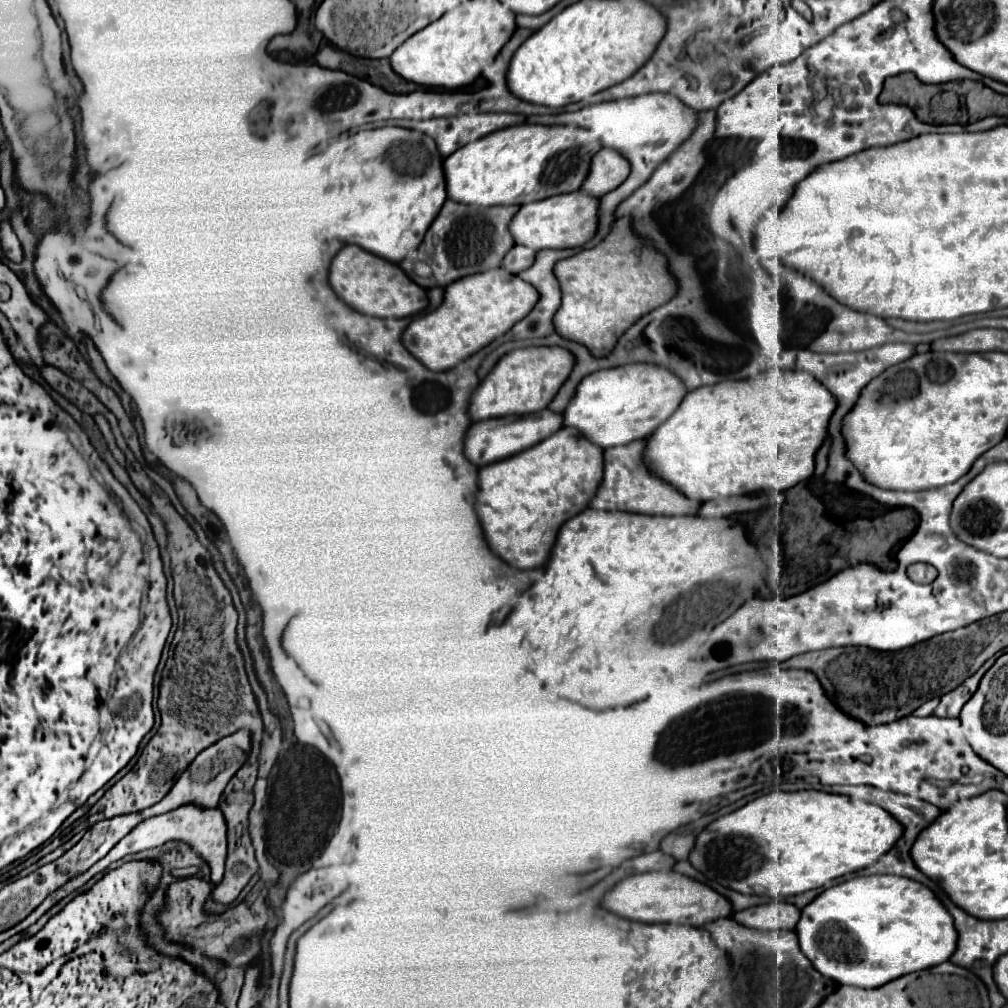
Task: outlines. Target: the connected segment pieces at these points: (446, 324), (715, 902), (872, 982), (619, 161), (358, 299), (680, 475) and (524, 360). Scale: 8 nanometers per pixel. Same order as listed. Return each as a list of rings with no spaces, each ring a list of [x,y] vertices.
[[[503,268],[465,276],[445,288],[445,300],[437,310],[423,314],[409,324],[403,342],[429,370],[443,372],[511,330],[517,320],[523,320],[533,310],[533,304],[537,304],[537,292]]]
[[[647,872],[629,876],[605,894],[603,908],[635,922],[675,922],[687,926],[705,926],[733,914],[733,906],[725,896],[679,872]]]
[[[865,874],[845,880],[821,892],[811,904],[801,910],[801,920],[795,926],[799,946],[809,956],[817,972],[839,984],[857,988],[879,988],[899,976],[927,970],[947,962],[957,948],[957,930],[953,916],[933,890],[921,882],[893,874]]]
[[[605,148],[593,158],[591,172],[581,190],[599,198],[605,196],[605,192],[617,188],[625,176],[629,176],[629,160],[625,160],[625,156],[621,158],[621,154],[613,152],[613,148]]]
[[[345,246],[331,262],[331,272],[329,272],[329,282],[337,296],[345,300],[351,308],[357,312],[377,316],[377,318],[407,318],[415,316],[423,308],[427,308],[429,298],[427,290],[417,286],[403,270],[399,264],[385,262],[379,256],[373,256],[371,252],[365,252],[361,248]]]
[[[765,370],[757,376],[745,378],[745,380],[723,380],[717,382],[713,386],[701,386],[693,392],[689,392],[685,396],[685,400],[681,402],[681,406],[675,410],[675,414],[663,422],[651,436],[649,436],[649,444],[645,450],[645,460],[647,466],[661,476],[663,480],[667,480],[669,484],[673,484],[675,488],[679,488],[687,498],[693,500],[715,500],[715,498],[729,498],[729,496],[739,496],[739,494],[751,494],[751,492],[761,492],[761,490],[777,490],[783,492],[787,488],[793,488],[797,482],[809,478],[815,470],[815,454],[821,448],[823,440],[827,438],[827,426],[829,420],[833,416],[837,408],[837,398],[823,388],[821,382],[817,382],[815,378],[811,378],[807,372],[795,372],[795,370]]]
[[[529,346],[505,354],[493,372],[479,384],[471,398],[471,418],[473,422],[499,418],[499,416],[519,416],[543,410],[559,392],[561,384],[569,378],[573,370],[573,354],[561,346]]]

